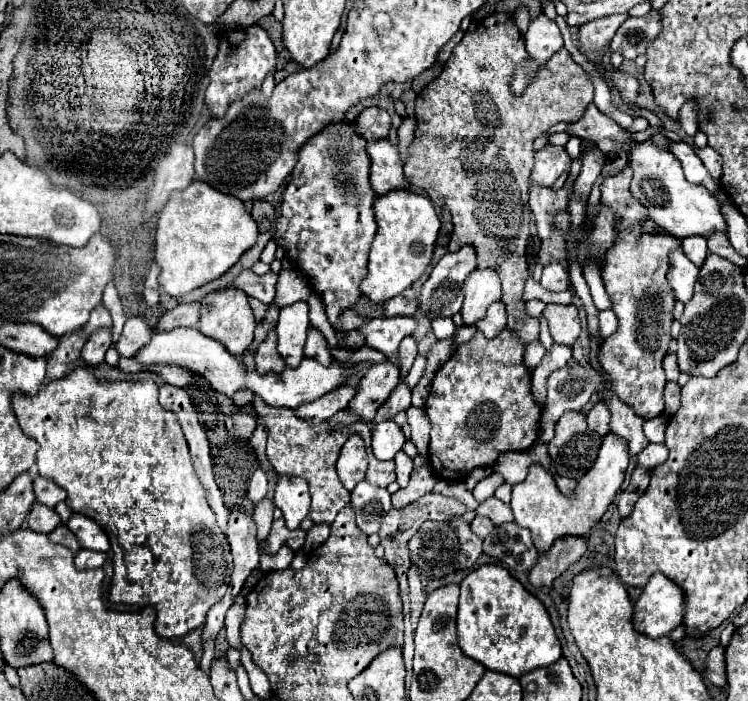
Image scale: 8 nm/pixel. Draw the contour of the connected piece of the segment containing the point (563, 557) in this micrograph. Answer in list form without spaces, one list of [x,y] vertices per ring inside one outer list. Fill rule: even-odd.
[[[561,538],[551,550],[539,556],[537,566],[529,572],[529,582],[537,588],[551,588],[553,580],[559,578],[571,564],[575,564],[587,550],[587,542],[583,538]]]

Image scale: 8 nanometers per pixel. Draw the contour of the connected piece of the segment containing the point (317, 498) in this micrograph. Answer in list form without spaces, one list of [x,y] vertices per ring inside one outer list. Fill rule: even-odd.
[[[255,396],[255,400],[253,400],[253,408],[267,422],[267,428],[269,428],[267,458],[269,458],[271,466],[275,468],[275,472],[277,474],[289,474],[289,476],[301,476],[301,478],[307,480],[309,492],[311,492],[309,518],[313,520],[313,524],[331,524],[335,520],[335,516],[349,504],[349,492],[339,482],[339,476],[337,476],[337,470],[335,470],[339,450],[343,448],[343,444],[347,442],[349,436],[359,434],[365,442],[365,450],[369,454],[367,480],[375,486],[383,486],[383,488],[387,484],[395,482],[395,464],[393,462],[381,462],[381,460],[373,458],[371,428],[369,428],[367,422],[355,422],[347,428],[337,428],[337,430],[329,432],[325,422],[319,424],[319,426],[311,426],[307,420],[297,418],[291,408],[273,408],[273,406],[265,404],[259,396]]]

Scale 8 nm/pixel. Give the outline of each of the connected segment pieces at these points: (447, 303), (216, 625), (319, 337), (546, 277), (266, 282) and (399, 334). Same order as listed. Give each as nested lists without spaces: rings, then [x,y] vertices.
[[[463,246],[459,252],[445,254],[421,288],[423,314],[429,318],[457,314],[463,304],[463,282],[473,270],[477,270],[473,246]]]
[[[225,594],[217,604],[213,604],[213,608],[207,614],[205,628],[203,628],[203,640],[219,634],[219,630],[223,628],[223,620],[225,620],[225,614],[227,614],[229,606],[231,606],[231,596],[229,594]]]
[[[311,328],[309,334],[307,334],[305,356],[323,362],[323,366],[327,366],[327,362],[331,362],[331,356],[329,356],[329,350],[327,350],[327,342],[325,342],[323,334],[317,328]]]
[[[551,262],[545,270],[543,270],[543,276],[541,276],[541,286],[551,290],[551,292],[563,292],[571,286],[571,280],[569,280],[569,268],[565,270],[561,262]]]
[[[243,270],[227,288],[239,288],[247,296],[257,298],[263,304],[269,304],[275,296],[275,284],[277,284],[277,274],[273,272],[257,276],[253,270]]]
[[[413,316],[399,318],[373,318],[359,328],[367,338],[367,346],[383,352],[387,360],[397,364],[397,346],[405,336],[417,330],[417,320]]]

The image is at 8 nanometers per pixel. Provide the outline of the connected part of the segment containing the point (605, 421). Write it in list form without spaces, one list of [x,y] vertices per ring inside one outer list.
[[[597,402],[591,412],[587,414],[587,424],[589,424],[589,430],[595,430],[599,432],[601,436],[605,436],[609,432],[609,408],[601,402]]]

